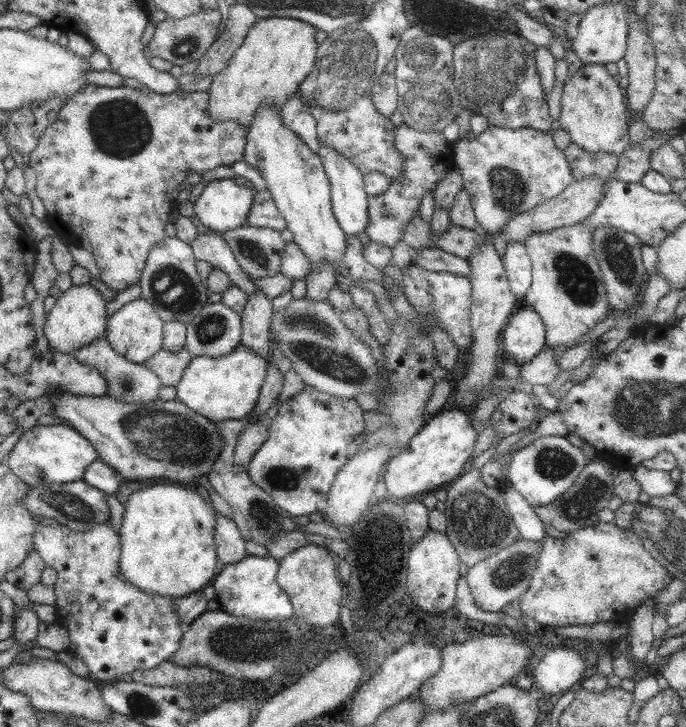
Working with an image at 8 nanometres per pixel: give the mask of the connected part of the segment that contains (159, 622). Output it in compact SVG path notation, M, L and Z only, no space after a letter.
M107 519L85 532L62 525L39 525L33 534L33 549L41 557L44 566L49 566L56 572L52 588L56 623L68 632L69 649L74 651L86 667L87 678L98 686L137 669L154 669L163 661L169 660L177 652L182 634L189 630L189 624L179 622L174 611L174 598L139 590L123 578L119 570L122 542L117 533L111 527L111 520Z

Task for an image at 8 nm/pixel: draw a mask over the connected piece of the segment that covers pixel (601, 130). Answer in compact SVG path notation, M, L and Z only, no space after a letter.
M584 64L563 82L558 116L559 129L567 131L570 142L590 153L618 154L625 150L627 138L627 112L621 100L617 82L607 74L603 65Z

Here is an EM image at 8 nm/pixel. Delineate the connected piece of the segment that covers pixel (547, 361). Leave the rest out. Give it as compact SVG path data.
M543 348L538 356L534 356L529 362L523 363L520 366L518 382L527 384L550 384L557 373L560 371L557 368L559 356L554 359L548 348Z

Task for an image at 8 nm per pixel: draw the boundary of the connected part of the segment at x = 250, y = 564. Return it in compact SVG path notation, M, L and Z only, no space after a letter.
M245 555L235 564L225 564L215 575L212 587L219 610L231 616L245 617L249 620L281 620L294 614L290 597L278 585L277 562L269 555Z

